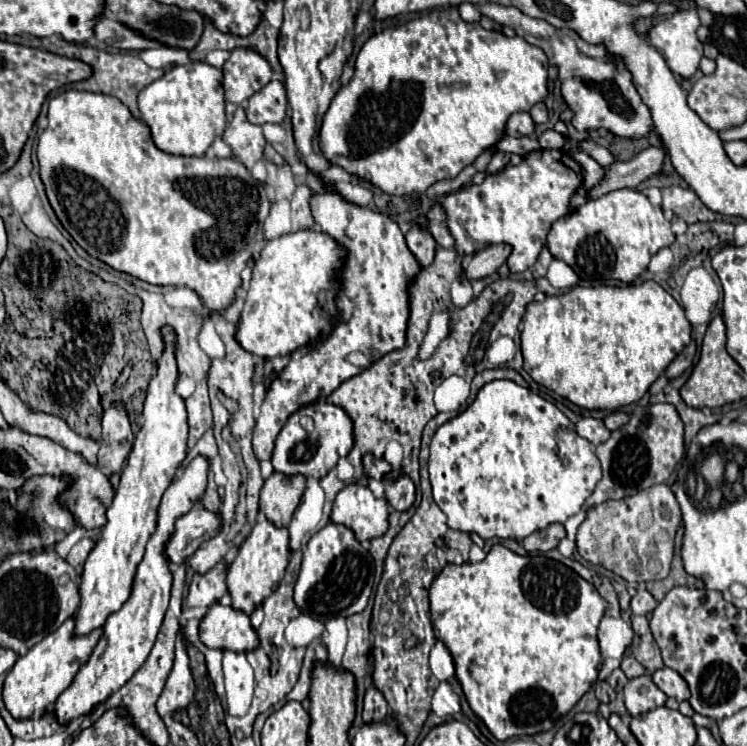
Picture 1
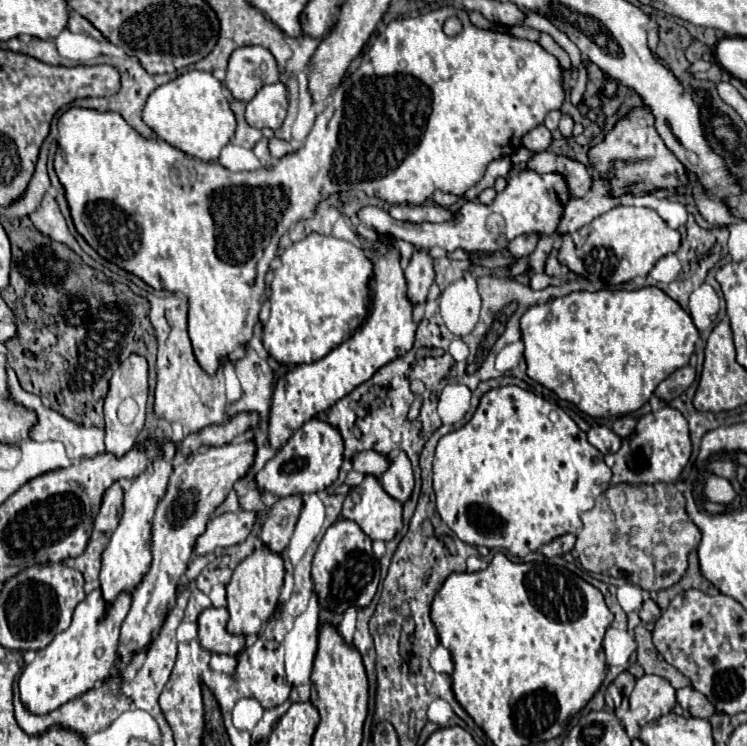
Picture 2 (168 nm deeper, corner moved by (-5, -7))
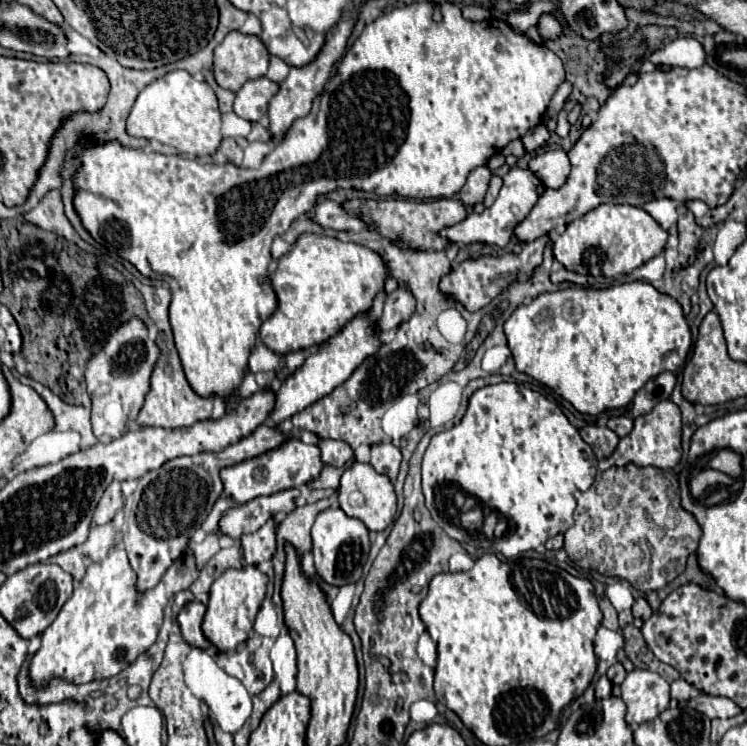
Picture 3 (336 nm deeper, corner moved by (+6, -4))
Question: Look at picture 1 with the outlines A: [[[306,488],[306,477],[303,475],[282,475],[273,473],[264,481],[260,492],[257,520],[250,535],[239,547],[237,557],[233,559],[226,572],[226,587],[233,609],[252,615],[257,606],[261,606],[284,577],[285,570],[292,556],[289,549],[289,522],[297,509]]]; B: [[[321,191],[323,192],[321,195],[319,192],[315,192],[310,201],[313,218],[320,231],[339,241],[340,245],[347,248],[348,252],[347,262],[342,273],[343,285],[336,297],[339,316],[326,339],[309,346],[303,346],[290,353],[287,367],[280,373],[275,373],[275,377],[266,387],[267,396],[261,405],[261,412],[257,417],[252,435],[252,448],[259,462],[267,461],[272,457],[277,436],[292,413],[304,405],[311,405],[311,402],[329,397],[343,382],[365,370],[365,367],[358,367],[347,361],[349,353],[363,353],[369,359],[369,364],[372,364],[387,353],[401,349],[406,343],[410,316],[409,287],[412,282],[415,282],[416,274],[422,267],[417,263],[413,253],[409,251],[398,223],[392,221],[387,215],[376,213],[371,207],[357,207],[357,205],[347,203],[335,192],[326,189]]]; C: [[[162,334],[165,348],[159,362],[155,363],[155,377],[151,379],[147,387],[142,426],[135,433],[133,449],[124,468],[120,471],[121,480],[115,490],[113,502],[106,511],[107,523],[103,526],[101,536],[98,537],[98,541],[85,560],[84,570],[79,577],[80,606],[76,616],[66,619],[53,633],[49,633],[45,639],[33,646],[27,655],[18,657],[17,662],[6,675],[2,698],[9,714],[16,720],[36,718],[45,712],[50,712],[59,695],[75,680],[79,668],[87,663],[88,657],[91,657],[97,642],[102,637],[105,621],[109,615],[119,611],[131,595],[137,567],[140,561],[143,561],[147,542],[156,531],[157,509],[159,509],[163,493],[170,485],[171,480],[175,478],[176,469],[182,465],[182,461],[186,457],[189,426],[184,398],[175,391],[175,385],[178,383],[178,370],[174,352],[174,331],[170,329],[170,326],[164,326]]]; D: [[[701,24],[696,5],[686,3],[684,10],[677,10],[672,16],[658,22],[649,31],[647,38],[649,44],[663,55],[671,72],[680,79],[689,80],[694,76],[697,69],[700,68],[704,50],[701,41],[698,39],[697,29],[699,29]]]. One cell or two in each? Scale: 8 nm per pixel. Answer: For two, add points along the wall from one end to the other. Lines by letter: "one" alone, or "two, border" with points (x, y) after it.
A: two, border (260, 512), (276, 526), (285, 528)
B: one
C: two, border (76, 616), (73, 630), (76, 635), (86, 634), (94, 628), (102, 627)
D: one

